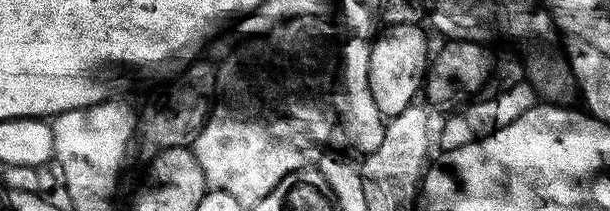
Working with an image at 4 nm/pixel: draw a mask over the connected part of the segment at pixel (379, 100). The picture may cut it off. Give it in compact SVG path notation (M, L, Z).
M405 24L389 27L375 39L371 61L369 62L369 86L372 98L383 117L398 116L415 99L415 92L425 79L430 61L430 49L421 25Z

